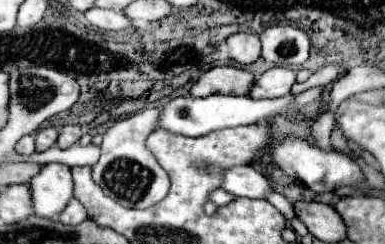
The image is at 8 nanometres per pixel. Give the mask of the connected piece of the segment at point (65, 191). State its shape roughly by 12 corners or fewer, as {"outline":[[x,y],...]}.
{"outline":[[43,164],[27,186],[35,214],[53,218],[73,196],[71,168]]}

